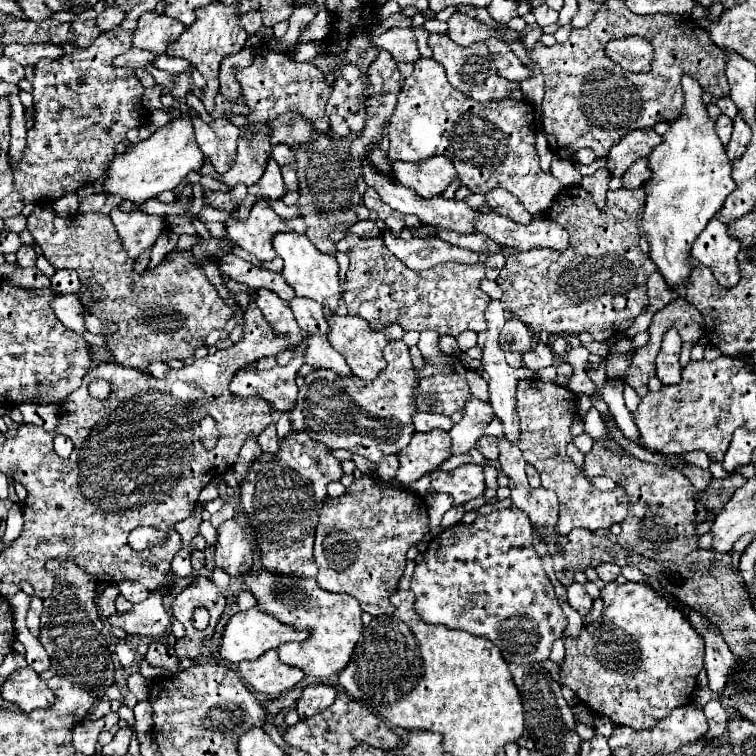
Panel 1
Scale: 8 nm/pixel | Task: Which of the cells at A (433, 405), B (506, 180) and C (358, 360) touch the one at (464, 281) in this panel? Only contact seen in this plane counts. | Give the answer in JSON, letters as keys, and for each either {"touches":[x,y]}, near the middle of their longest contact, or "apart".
{"A":{"touches":[432,329]},"B":"apart","C":{"touches":[376,329]}}

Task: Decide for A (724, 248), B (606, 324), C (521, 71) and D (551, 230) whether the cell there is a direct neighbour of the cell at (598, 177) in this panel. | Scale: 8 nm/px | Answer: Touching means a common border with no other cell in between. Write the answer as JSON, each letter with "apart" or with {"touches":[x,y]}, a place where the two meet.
{"A":"apart","B":{"touches":[592,197]},"C":"apart","D":"apart"}

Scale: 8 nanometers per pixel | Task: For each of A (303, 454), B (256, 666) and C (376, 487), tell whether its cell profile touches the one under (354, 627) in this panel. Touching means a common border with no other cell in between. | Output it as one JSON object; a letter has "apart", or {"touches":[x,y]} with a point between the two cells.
{"A":{"touches":[286,575]},"B":{"touches":[288,663]},"C":{"touches":[339,592]}}

